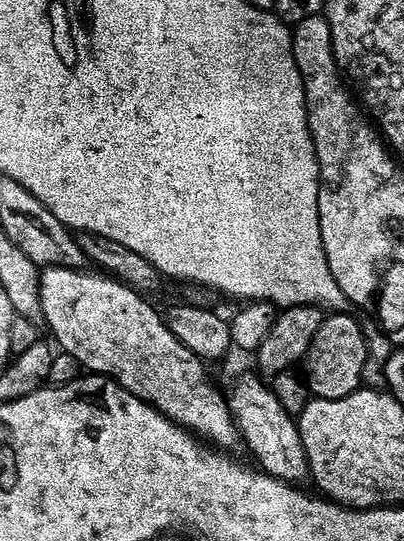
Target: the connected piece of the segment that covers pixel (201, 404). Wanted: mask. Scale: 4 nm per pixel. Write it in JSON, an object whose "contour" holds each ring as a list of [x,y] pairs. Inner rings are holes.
{"contour":[[[42,268],[38,281],[40,282],[42,320],[44,324],[50,327],[50,332],[54,335],[53,343],[59,349],[63,348],[68,355],[74,360],[79,360],[83,364],[85,371],[90,374],[99,376],[108,376],[115,380],[120,386],[124,386],[124,390],[128,390],[132,394],[136,394],[136,398],[140,398],[144,402],[148,402],[156,410],[160,410],[162,414],[169,417],[170,420],[176,421],[181,428],[188,429],[195,436],[203,441],[209,442],[211,445],[217,446],[222,450],[230,450],[234,443],[238,444],[240,437],[238,427],[234,424],[234,416],[230,412],[230,401],[218,388],[214,388],[214,384],[210,381],[210,376],[206,373],[207,365],[196,354],[192,354],[192,350],[188,350],[188,346],[184,346],[184,342],[180,342],[176,338],[176,334],[172,334],[172,330],[168,330],[163,313],[157,312],[152,305],[149,304],[147,297],[143,293],[135,292],[133,288],[129,288],[122,281],[115,279],[109,274],[103,274],[98,270],[83,270],[80,268]]]}

